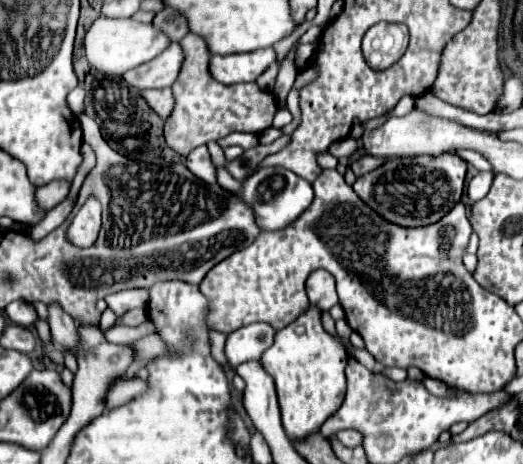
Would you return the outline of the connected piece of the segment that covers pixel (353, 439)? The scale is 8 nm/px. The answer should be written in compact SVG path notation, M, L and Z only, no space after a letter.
M341 430L341 432L337 432L337 438L343 446L349 446L349 448L355 448L361 444L361 434L355 430Z

